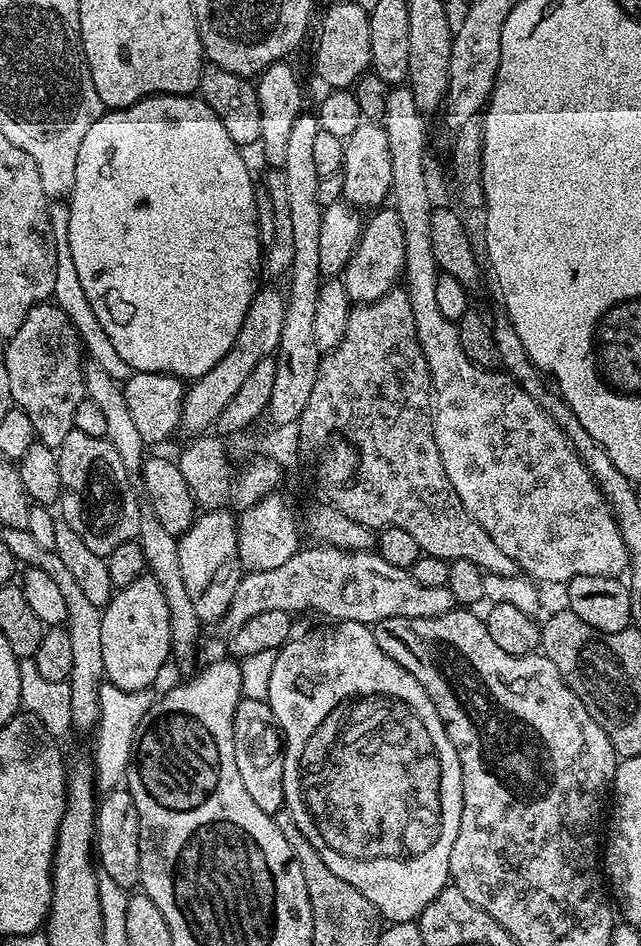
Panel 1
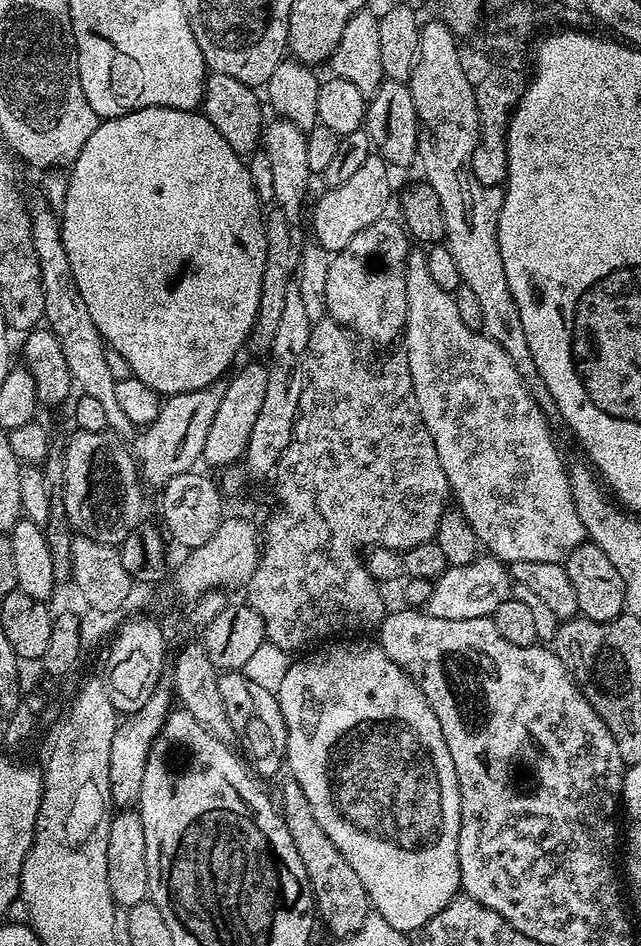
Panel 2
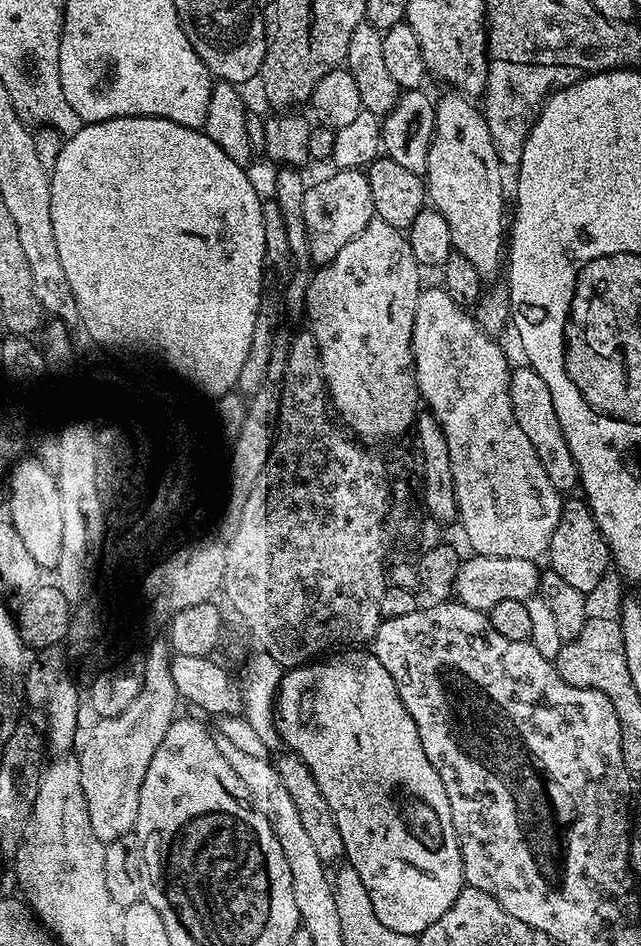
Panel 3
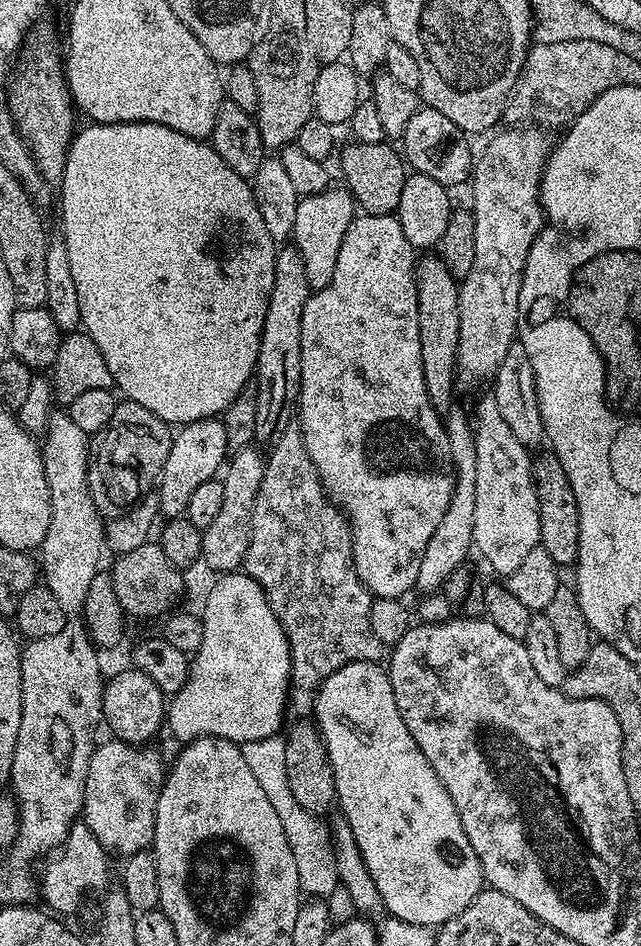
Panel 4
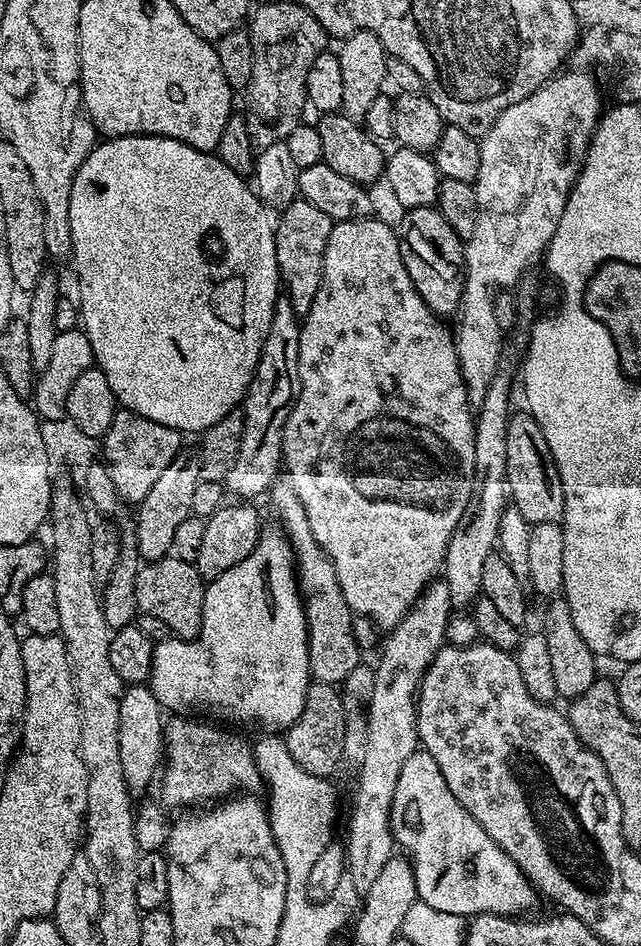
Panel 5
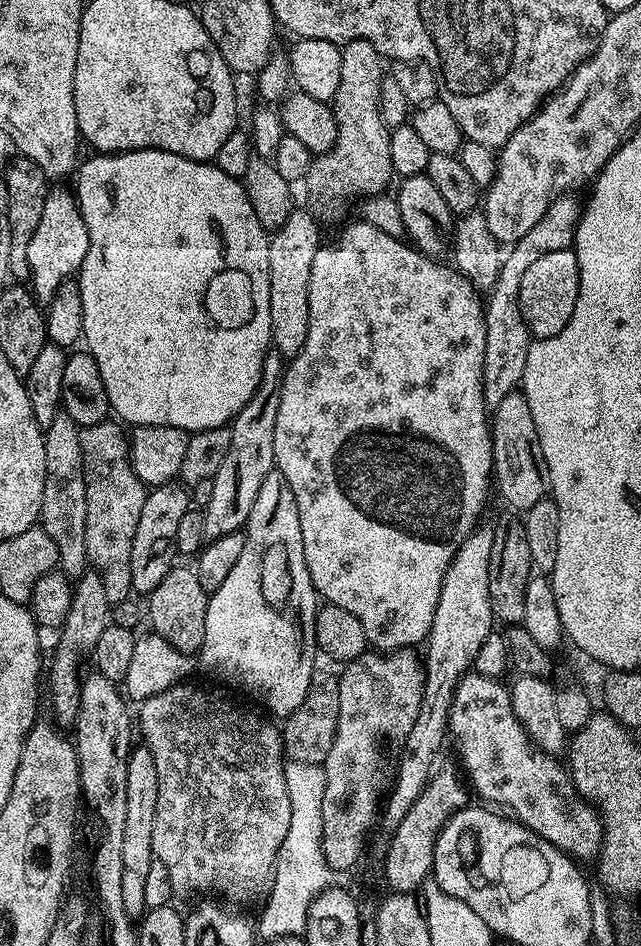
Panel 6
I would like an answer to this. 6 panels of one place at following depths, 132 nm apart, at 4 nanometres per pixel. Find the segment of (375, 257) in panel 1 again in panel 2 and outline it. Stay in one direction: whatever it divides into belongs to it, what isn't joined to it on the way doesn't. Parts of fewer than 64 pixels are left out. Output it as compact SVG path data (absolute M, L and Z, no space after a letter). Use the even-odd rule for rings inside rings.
M388 219L375 220L366 226L366 230L358 230L350 243L331 257L330 274L326 274L327 315L355 333L361 341L369 340L372 344L388 344L395 336L397 339L406 322L406 262L410 237L399 219Z

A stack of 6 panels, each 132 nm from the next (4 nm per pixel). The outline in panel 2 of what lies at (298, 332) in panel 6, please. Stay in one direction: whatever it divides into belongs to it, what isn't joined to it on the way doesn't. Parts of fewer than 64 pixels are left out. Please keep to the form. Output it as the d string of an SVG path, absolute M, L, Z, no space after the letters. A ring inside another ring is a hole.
M373 154L366 158L366 162L362 162L357 172L352 175L347 182L342 182L342 186L337 188L329 188L321 191L321 196L317 198L316 205L311 205L310 216L312 212L312 232L315 243L326 249L329 254L341 252L344 247L350 243L350 238L354 238L354 234L358 234L358 230L366 230L366 226L370 226L370 222L381 219L385 215L384 212L388 208L388 203L393 203L394 192L392 196L392 180L388 177L390 173L390 165L386 163L378 154Z

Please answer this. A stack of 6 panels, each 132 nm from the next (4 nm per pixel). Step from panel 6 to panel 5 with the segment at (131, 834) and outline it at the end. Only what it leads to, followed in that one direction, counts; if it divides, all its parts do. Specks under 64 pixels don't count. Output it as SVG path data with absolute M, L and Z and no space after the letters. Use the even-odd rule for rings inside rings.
M144 684L125 687L118 710L118 750L122 757L122 778L126 778L128 791L133 794L144 792L157 779L162 768L164 754L164 729L166 712L161 708L152 689Z

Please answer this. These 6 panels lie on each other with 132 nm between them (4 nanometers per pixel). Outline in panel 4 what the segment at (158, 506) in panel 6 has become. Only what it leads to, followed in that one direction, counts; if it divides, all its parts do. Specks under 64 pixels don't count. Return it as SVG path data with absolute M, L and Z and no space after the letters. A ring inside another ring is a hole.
M211 416L183 425L173 435L170 454L166 454L166 466L162 466L158 481L160 516L183 517L195 488L202 486L202 482L217 479L229 456L230 449L226 442L226 426L223 419Z

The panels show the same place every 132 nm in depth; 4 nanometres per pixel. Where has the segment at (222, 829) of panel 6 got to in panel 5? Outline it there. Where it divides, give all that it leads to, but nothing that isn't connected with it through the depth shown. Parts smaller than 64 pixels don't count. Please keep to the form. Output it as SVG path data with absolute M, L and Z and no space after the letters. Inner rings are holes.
M172 718L167 721L164 729L164 754L166 759L162 764L162 779L160 796L172 808L188 810L193 806L208 806L219 802L241 790L252 790L255 784L261 783L259 770L256 768L253 756L253 745L232 732L223 732L212 724L199 724L192 718Z

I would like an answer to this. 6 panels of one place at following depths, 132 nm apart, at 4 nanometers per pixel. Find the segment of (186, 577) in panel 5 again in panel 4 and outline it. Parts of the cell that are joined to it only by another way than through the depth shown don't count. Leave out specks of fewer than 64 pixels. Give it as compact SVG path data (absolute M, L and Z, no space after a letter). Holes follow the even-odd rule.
M149 542L138 546L138 550L119 553L110 567L114 582L114 592L122 610L129 616L163 617L177 607L176 599L184 592L185 573L171 564L163 553L159 542Z

